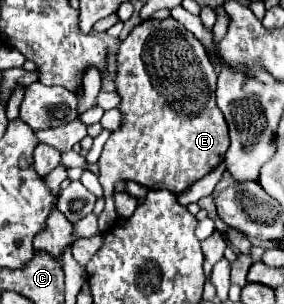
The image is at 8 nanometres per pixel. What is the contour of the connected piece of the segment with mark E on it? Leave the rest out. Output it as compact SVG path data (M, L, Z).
M173 18L167 20L143 20L137 24L129 36L121 42L117 54L117 76L115 92L119 96L117 110L123 120L121 126L107 140L103 154L99 158L99 182L105 190L105 210L99 214L99 230L107 230L117 222L117 212L113 204L113 190L119 180L133 180L149 190L171 190L173 194L183 194L197 180L213 172L225 158L229 148L229 128L225 116L221 114L217 100L217 70L213 68L203 44Z

